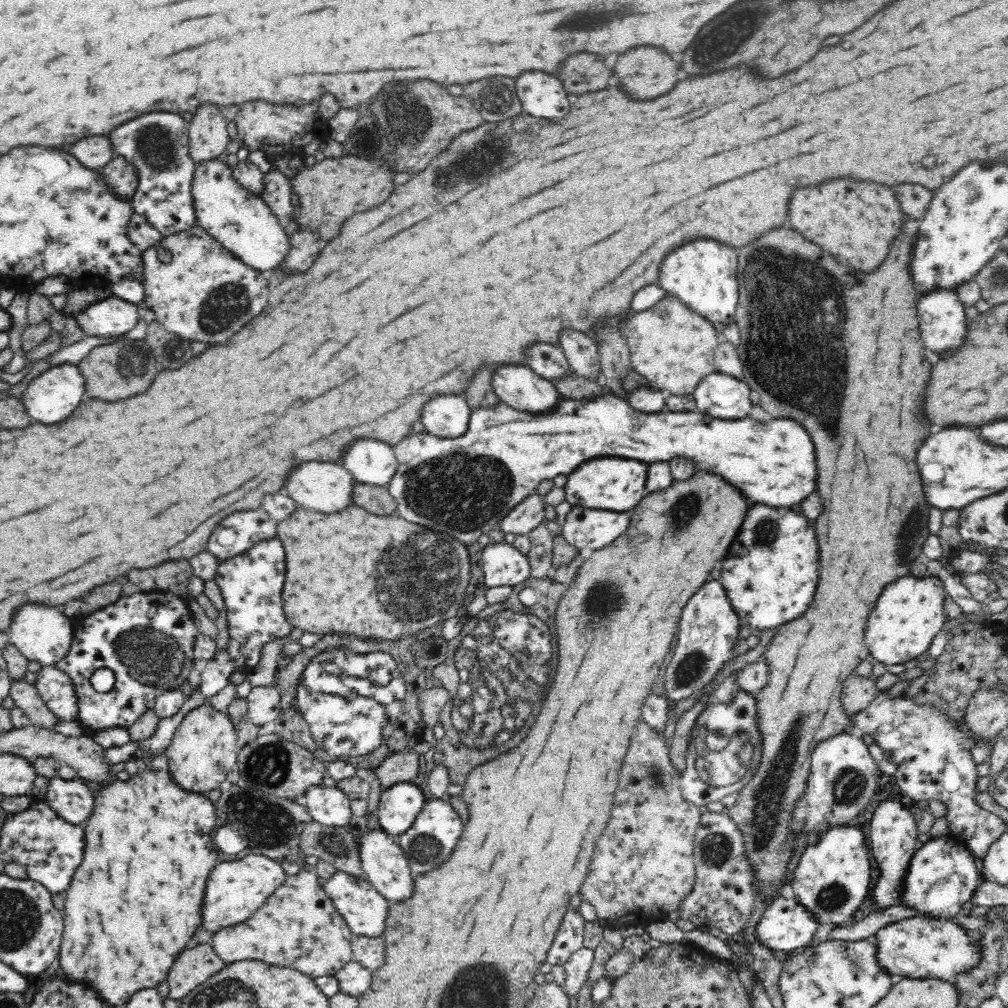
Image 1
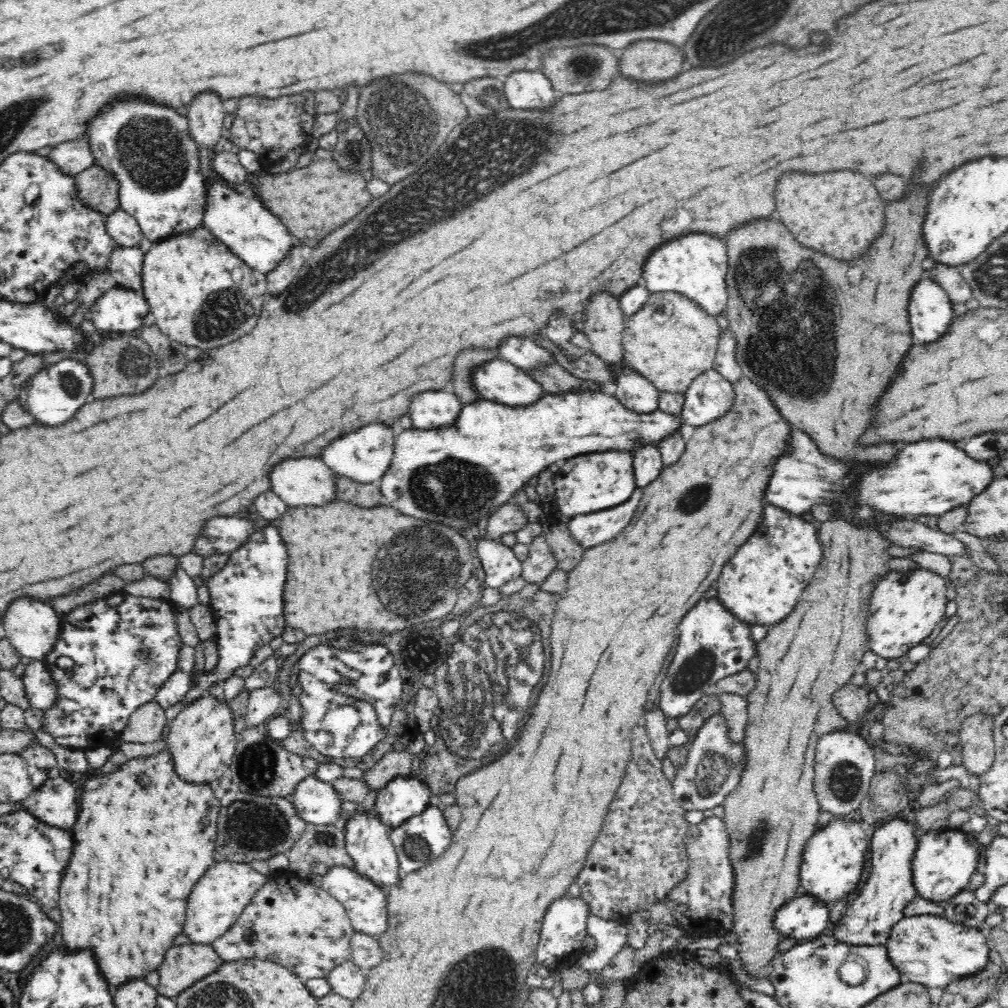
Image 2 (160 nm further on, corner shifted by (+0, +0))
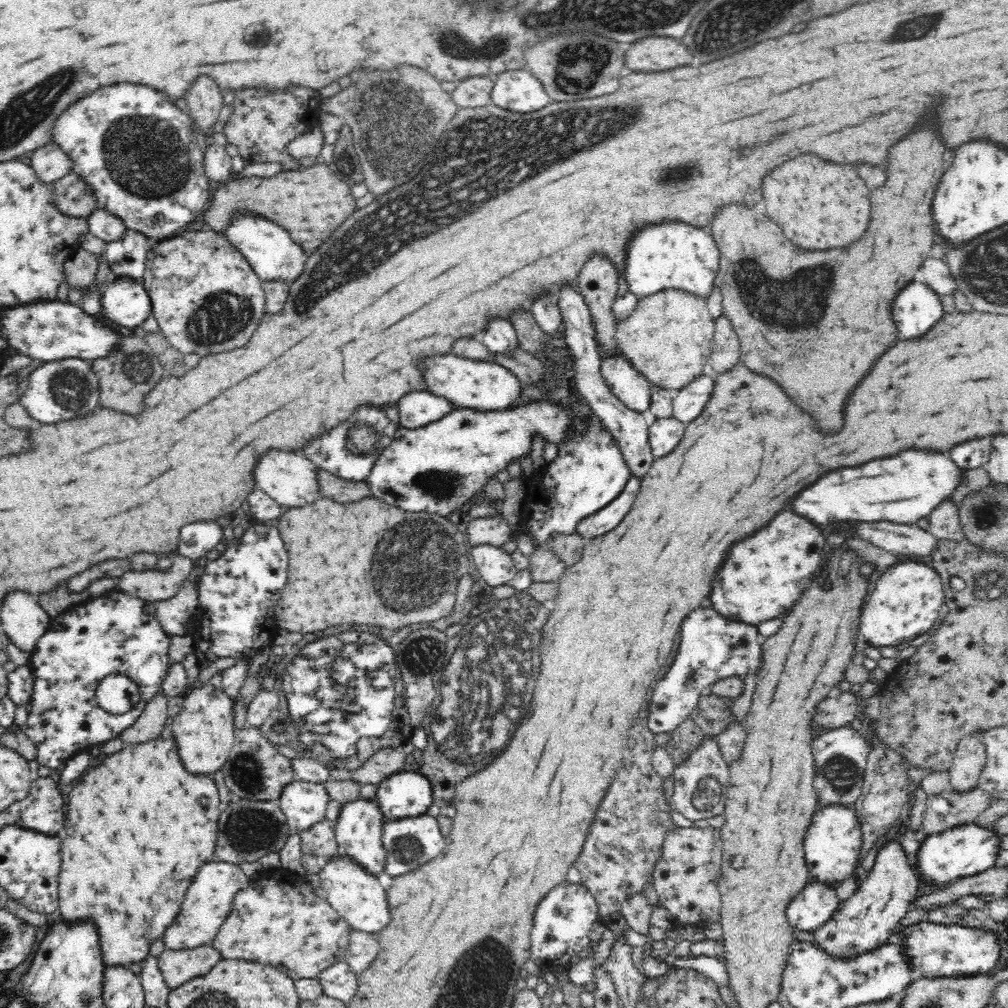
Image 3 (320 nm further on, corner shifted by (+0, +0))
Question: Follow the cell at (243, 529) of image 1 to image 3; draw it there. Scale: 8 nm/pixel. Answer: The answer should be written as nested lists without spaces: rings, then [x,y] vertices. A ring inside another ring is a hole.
[[[224,521],[218,522],[194,522],[180,528],[180,540],[178,540],[178,552],[192,560],[208,558],[214,554],[214,547],[220,542],[225,543],[223,530],[226,526]]]

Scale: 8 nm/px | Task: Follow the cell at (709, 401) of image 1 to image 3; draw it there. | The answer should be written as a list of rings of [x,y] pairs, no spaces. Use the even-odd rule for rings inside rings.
[[[702,376],[688,383],[685,388],[677,390],[673,398],[673,418],[686,424],[696,420],[704,412],[706,402],[710,400],[712,386],[714,386],[714,380],[708,376]]]

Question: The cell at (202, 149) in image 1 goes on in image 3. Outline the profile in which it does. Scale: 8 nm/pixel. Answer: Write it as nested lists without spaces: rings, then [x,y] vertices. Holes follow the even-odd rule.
[[[198,76],[183,98],[189,108],[186,112],[191,116],[193,124],[200,126],[204,134],[210,134],[223,104],[222,94],[216,82],[212,78]]]

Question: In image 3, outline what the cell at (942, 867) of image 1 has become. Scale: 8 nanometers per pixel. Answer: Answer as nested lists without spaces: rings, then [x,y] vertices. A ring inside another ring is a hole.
[[[975,823],[960,825],[938,835],[928,835],[918,852],[915,873],[926,884],[946,887],[956,879],[985,872],[998,864],[1001,838],[990,827],[983,828]]]

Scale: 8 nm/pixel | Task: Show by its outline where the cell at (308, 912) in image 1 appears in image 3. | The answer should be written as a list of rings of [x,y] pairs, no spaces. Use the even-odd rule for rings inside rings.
[[[268,874],[266,878],[256,880],[252,886],[234,896],[227,919],[222,923],[212,944],[222,954],[222,959],[240,958],[260,965],[271,965],[287,973],[294,981],[300,977],[316,979],[322,971],[332,967],[332,964],[345,961],[351,930],[325,896],[318,896],[310,885],[294,886],[282,880],[282,876],[278,874]]]

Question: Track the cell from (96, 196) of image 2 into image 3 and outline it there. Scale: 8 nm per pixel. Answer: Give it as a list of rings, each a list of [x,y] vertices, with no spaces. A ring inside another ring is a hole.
[[[75,172],[55,180],[52,187],[53,203],[66,216],[87,217],[97,208],[91,188]]]

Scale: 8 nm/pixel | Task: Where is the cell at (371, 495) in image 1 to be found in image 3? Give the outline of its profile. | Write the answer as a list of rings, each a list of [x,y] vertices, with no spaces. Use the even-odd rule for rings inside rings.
[[[318,469],[318,483],[320,483],[321,496],[330,497],[336,502],[356,502],[373,496],[366,482],[340,479],[322,469]]]

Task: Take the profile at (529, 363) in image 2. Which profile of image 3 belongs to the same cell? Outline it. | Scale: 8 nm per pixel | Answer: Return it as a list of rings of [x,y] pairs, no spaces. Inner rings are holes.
[[[492,318],[484,332],[482,332],[482,344],[486,344],[490,354],[512,354],[520,349],[520,343],[512,324],[504,318]]]

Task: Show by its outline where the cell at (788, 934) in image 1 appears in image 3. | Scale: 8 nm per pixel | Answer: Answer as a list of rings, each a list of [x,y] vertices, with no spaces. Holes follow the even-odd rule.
[[[810,878],[806,888],[792,900],[785,915],[793,927],[810,932],[827,923],[840,904],[833,886]]]

